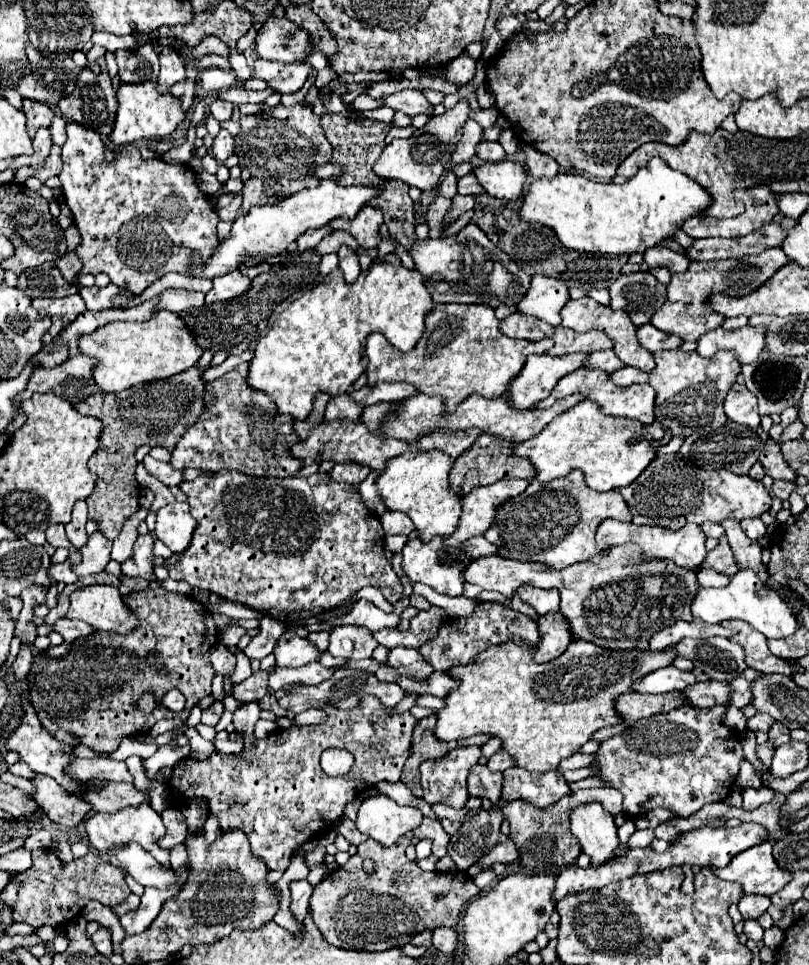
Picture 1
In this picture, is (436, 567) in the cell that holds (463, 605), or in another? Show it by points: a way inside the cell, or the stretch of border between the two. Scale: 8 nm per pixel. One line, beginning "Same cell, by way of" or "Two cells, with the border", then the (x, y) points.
Two cells, with the border (415, 583), (423, 583), (424, 585), (429, 586), (429, 588), (435, 590), (436, 593), (447, 595), (448, 597), (464, 596)

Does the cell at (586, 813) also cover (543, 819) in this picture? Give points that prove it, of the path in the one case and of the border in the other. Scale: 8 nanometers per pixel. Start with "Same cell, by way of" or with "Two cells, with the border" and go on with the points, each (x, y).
Two cells, with the border (583, 852), (582, 846), (577, 838), (573, 836), (570, 829), (571, 810), (581, 804), (595, 801), (600, 802), (605, 810), (614, 817)

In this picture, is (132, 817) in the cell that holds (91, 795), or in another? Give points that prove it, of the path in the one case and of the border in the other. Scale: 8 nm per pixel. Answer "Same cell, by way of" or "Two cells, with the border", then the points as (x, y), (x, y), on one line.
Two cells, with the border (94, 811), (104, 813), (115, 813), (130, 807), (141, 807), (143, 804), (150, 803)

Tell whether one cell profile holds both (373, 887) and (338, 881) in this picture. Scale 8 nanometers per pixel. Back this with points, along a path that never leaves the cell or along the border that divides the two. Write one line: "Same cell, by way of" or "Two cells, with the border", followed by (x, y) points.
Same cell, by way of (355, 885)

